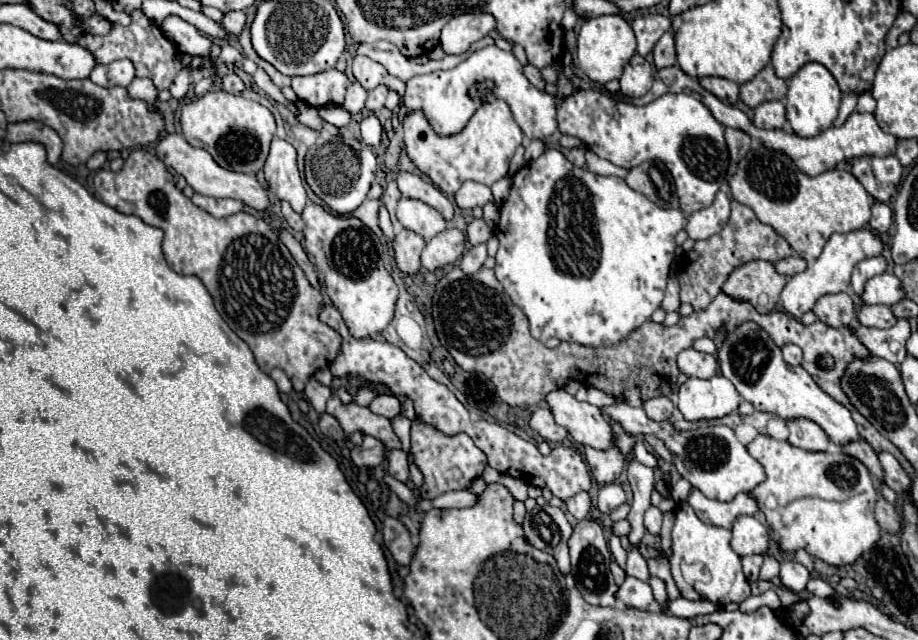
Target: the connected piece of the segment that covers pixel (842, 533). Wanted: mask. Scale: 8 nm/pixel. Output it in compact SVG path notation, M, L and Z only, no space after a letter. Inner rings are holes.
M758 435L746 449L766 471L766 481L748 495L758 503L766 525L778 533L780 551L794 553L804 549L812 557L840 567L854 563L864 551L874 547L880 537L874 519L878 493L872 487L872 477L864 463L846 453L804 451L788 441L776 441L770 435ZM850 469L852 475L844 473Z

